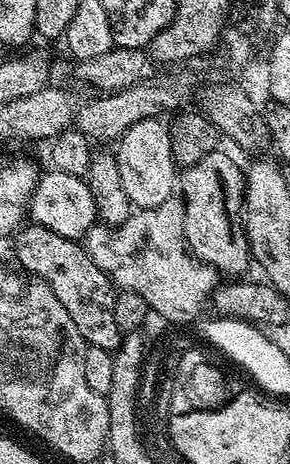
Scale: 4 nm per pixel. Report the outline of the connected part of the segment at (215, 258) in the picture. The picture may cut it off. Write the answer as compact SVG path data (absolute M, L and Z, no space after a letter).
M215 151L213 153L208 153L204 158L200 159L198 163L194 166L188 166L183 168L180 173L180 200L185 206L182 215L182 236L186 242L187 249L194 254L198 260L203 261L205 265L211 265L214 269L217 269L219 274L226 275L226 273L242 273L246 268L251 268L252 258L250 256L250 244L246 241L246 230L244 228L244 169L243 166L238 166L232 158L226 153L221 153L221 151Z

